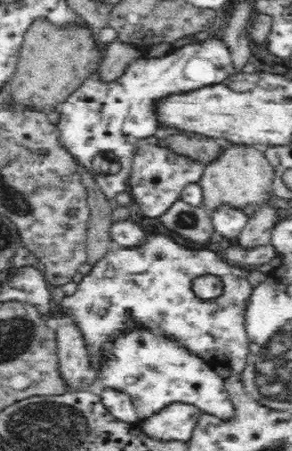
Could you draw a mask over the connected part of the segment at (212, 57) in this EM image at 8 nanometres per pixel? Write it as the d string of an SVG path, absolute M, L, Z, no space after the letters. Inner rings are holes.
M216 36L177 48L161 58L133 62L124 76L111 84L101 83L97 75L91 76L58 106L61 118L56 127L61 133L61 142L93 175L105 201L114 204L114 198L130 186L133 159L139 143L153 137L158 129L157 119L153 115L153 102L171 92L187 92L222 83L233 71L232 64L228 44ZM101 154L111 154L121 168L115 174L99 174L93 168L93 160Z

